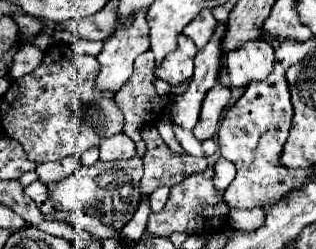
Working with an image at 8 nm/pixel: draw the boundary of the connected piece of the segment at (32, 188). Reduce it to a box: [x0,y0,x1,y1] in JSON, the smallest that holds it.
[25,180,55,214]

